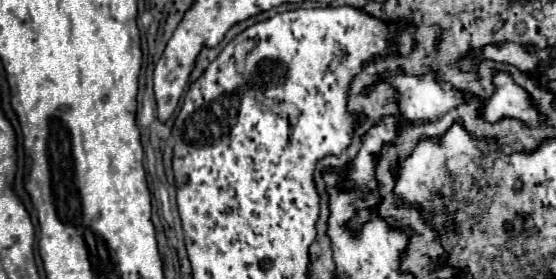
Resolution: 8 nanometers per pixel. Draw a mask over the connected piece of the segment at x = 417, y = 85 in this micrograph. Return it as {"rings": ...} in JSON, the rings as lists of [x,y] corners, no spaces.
{"rings":[[[400,71],[390,73],[388,81],[396,87],[406,119],[438,119],[448,109],[462,103],[462,93],[444,89],[434,81],[434,75],[406,77]]]}

